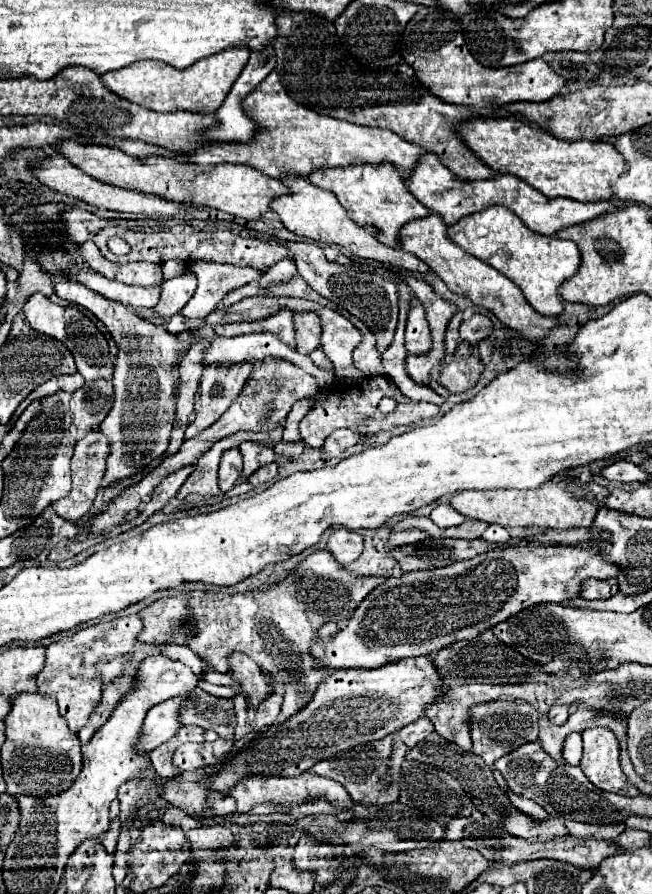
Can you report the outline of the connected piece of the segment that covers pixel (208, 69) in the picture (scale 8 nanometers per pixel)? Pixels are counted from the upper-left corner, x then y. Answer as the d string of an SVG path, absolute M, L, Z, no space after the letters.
M233 46L229 50L221 50L209 58L197 60L193 66L185 70L177 70L173 66L167 66L163 62L155 60L141 60L137 64L105 72L101 76L105 80L105 86L119 94L125 100L131 100L143 108L155 110L155 112L197 112L197 114L213 114L223 100L227 98L231 86L239 78L241 70L245 68L249 60L249 48L247 46Z

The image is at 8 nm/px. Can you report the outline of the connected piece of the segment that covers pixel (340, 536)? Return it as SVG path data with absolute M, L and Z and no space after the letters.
M337 528L327 542L327 550L333 554L333 558L347 566L351 564L355 558L359 558L359 554L363 552L363 536L347 530L347 528Z

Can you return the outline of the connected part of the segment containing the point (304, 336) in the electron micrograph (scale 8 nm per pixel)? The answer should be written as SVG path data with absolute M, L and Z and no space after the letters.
M301 312L293 314L293 320L297 330L297 352L309 354L319 346L319 330L321 330L319 316L313 312Z

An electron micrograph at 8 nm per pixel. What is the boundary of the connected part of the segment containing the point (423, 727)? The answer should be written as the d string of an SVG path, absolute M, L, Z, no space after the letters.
M421 716L421 718L417 718L415 722L403 726L403 728L399 730L399 734L401 734L401 740L411 748L411 746L415 746L417 742L425 740L433 730L435 730L435 728L433 728L433 722L429 720L429 716Z

